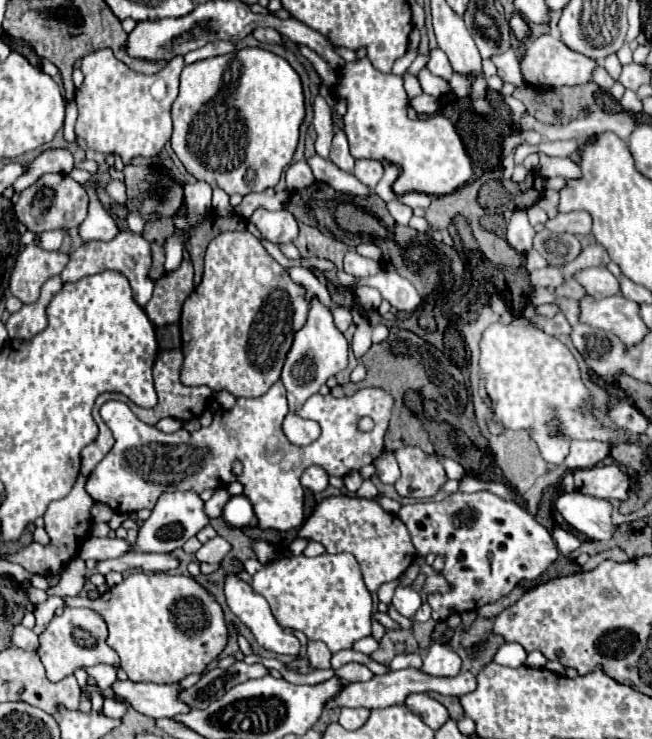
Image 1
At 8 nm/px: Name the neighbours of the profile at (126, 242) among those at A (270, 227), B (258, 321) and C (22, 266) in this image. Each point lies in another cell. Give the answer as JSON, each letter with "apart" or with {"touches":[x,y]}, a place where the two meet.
{"A":"apart","B":"apart","C":{"touches":[66,264]}}

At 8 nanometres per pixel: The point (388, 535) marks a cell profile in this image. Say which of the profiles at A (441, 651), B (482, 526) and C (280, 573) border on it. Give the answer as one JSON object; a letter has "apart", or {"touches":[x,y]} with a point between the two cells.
{"A":"apart","B":{"touches":[409,533]},"C":{"touches":[356,562]}}

